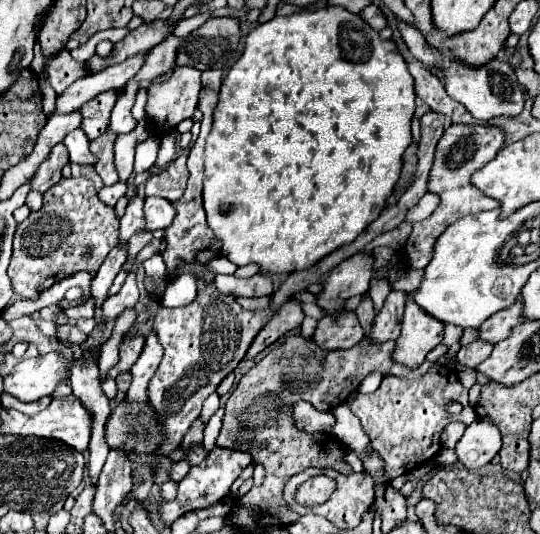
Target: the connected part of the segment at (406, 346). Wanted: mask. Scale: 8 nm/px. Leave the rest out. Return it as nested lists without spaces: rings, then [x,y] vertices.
[[[412,294],[406,296],[402,332],[396,340],[392,362],[416,370],[426,360],[426,354],[442,342],[444,326],[442,322],[420,310],[420,306],[410,296]]]

